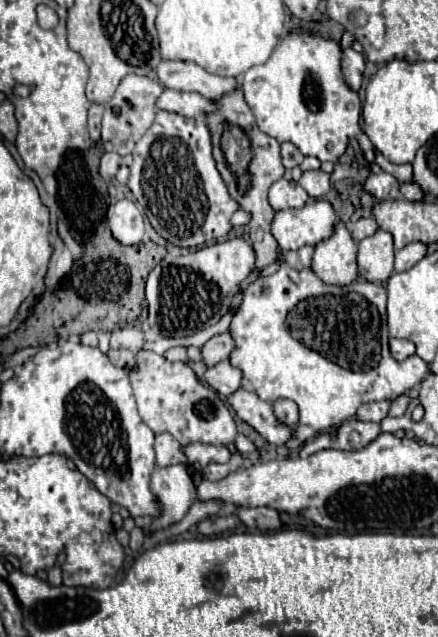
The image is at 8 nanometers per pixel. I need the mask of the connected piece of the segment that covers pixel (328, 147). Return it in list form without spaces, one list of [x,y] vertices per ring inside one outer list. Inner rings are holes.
[[[291,32],[285,39],[279,40],[269,61],[249,68],[241,78],[245,102],[253,110],[259,130],[277,138],[279,142],[293,142],[303,156],[315,156],[321,162],[337,162],[353,138],[359,140],[363,150],[369,150],[369,138],[359,126],[361,100],[359,94],[353,92],[343,80],[341,54],[343,52],[337,42],[305,32]]]

